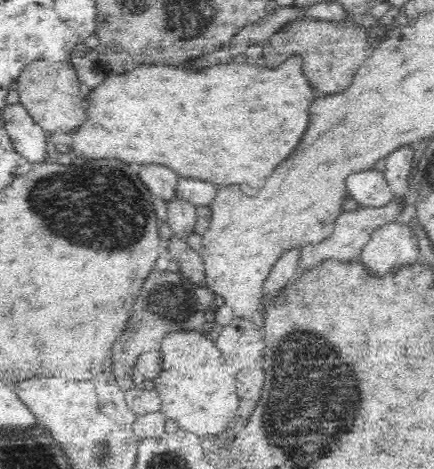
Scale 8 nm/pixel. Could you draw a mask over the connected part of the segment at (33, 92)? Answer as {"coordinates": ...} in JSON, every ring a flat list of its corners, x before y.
{"coordinates":[[35,61,24,68,17,80,20,104,47,134,72,134,88,119,84,101,81,100,81,83,69,61]]}

